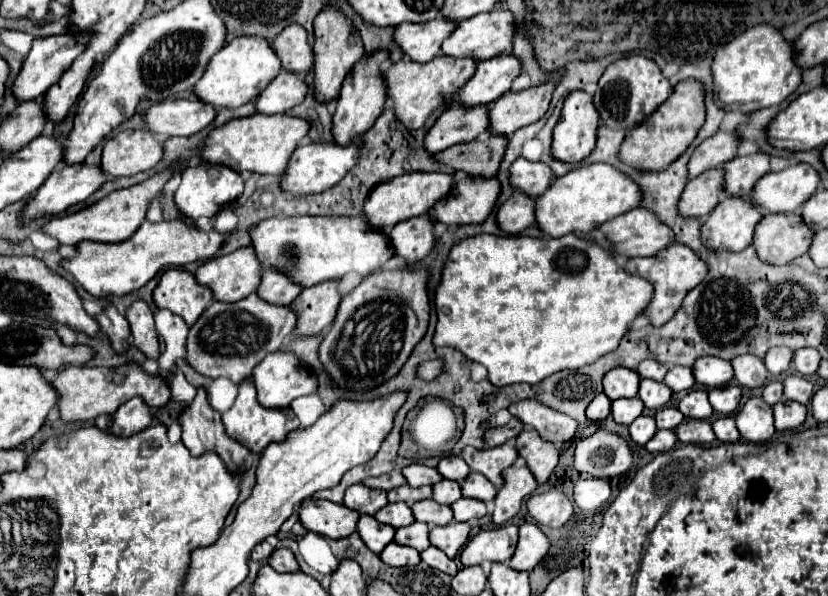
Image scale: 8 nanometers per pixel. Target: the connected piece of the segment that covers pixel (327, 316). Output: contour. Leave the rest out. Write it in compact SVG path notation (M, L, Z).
M323 282L319 286L305 288L299 298L289 306L297 314L295 332L297 336L317 336L335 320L341 294L337 292L337 282Z

